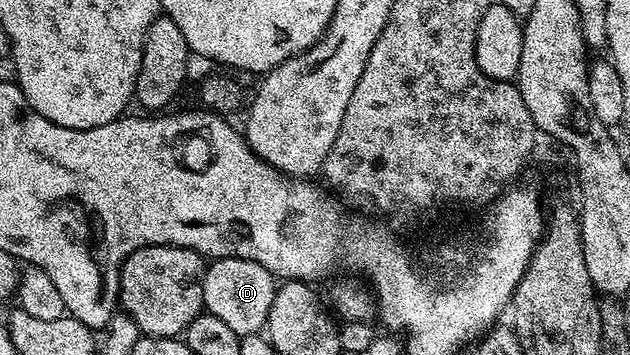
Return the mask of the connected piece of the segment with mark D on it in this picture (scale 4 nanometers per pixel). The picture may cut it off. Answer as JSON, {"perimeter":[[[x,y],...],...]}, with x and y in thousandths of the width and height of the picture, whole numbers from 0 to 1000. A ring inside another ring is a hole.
{"perimeter":[[[344,727],[324,766],[324,873],[346,890],[346,901],[371,924],[375,941],[413,941],[425,915],[429,856],[435,856],[440,803],[440,786],[416,755],[416,744],[383,727]]]}

